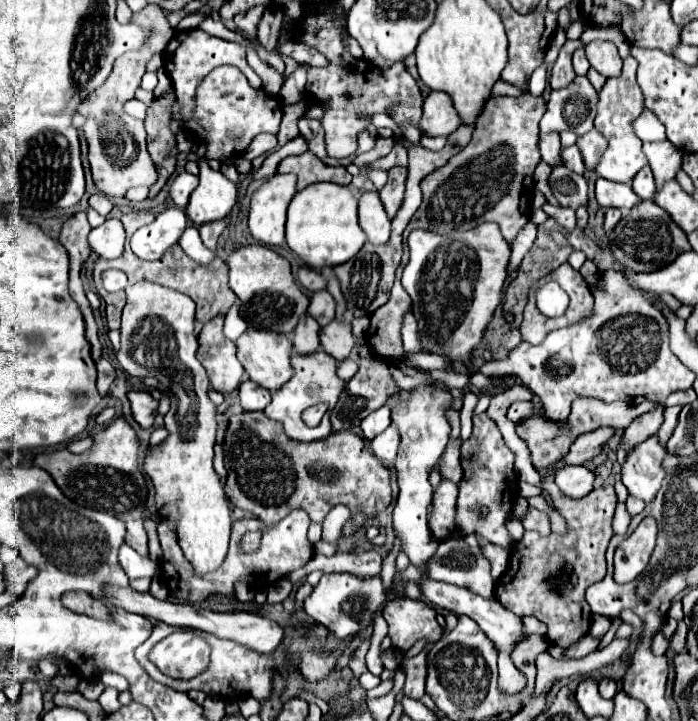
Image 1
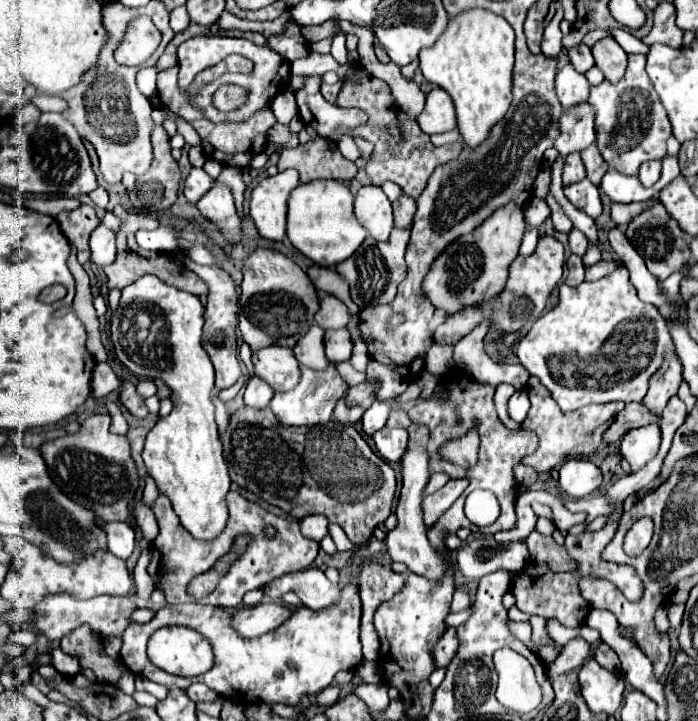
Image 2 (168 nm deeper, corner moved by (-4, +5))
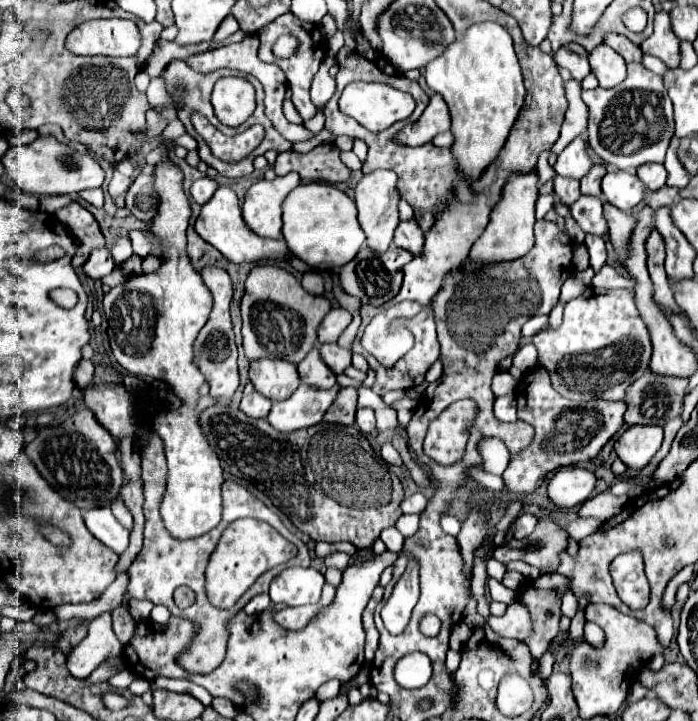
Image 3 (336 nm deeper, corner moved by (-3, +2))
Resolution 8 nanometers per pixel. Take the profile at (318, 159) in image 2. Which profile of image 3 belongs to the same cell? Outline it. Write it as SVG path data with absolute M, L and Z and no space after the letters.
M319 145L309 153L279 153L275 161L275 173L287 175L297 171L303 181L325 181L339 183L349 177L349 169L339 159L339 149L335 145Z

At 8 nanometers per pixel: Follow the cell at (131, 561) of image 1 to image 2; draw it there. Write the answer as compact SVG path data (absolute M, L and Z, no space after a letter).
M106 522L104 530L108 534L108 550L118 558L128 560L130 554L134 552L134 544L136 544L136 536L134 536L134 530L130 528L130 524Z

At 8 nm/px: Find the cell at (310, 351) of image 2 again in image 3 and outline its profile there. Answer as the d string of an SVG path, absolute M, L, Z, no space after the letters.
M313 347L309 351L309 355L297 365L297 369L299 369L301 381L305 385L309 385L309 387L315 387L315 389L331 389L337 383L333 371L327 369L325 363L321 361L319 347Z

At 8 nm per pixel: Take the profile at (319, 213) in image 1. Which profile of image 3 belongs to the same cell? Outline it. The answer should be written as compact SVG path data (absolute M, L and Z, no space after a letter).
M301 183L285 197L283 237L291 253L315 269L333 269L349 263L365 243L355 201L329 183Z

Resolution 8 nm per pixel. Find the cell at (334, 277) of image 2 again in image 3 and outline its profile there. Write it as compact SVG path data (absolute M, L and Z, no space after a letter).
M305 273L301 285L307 293L313 293L313 295L323 295L323 291L325 291L321 275L315 275L315 273Z

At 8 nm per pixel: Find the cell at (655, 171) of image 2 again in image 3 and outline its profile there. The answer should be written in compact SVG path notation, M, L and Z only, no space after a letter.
M649 163L649 165L641 165L641 169L637 169L639 179L647 185L649 191L657 191L665 185L667 179L667 171L661 163Z

